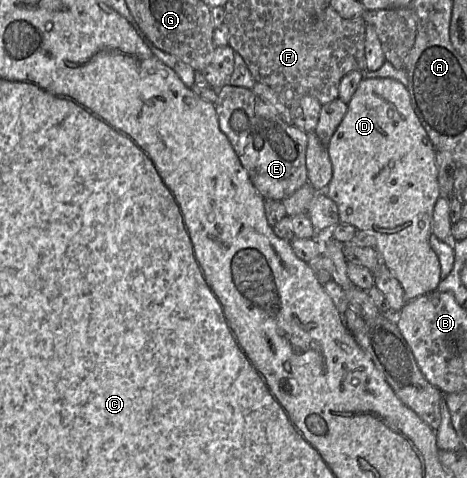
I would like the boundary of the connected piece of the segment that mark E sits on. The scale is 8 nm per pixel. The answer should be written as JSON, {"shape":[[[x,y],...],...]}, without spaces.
{"shape":[[[224,84],[214,103],[219,128],[226,135],[250,180],[263,199],[282,201],[308,183],[307,132],[287,124],[251,89]]]}

